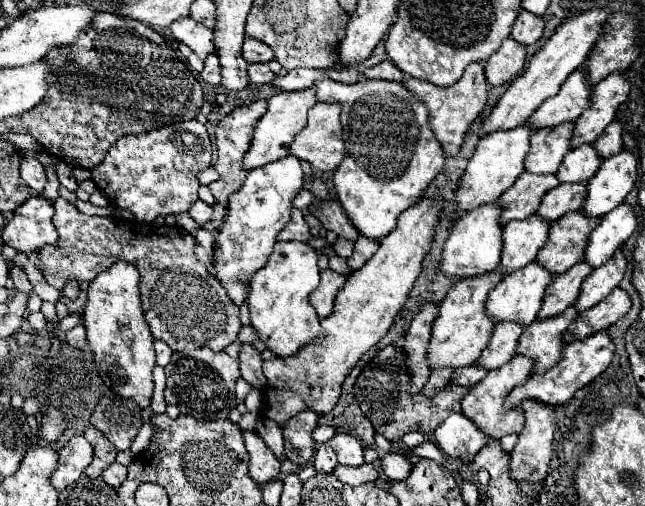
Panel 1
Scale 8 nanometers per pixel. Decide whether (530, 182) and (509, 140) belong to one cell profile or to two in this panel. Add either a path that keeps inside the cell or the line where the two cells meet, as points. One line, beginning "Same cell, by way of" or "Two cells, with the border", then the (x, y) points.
Two cells, with the border (499, 200), (500, 195), (503, 195), (504, 191), (507, 191), (514, 184), (514, 181), (516, 181), (516, 179), (518, 179), (518, 177), (525, 170)

